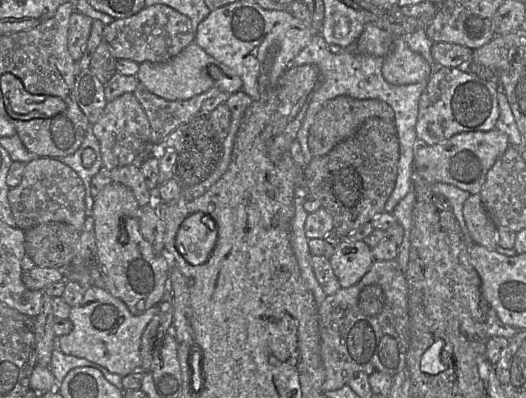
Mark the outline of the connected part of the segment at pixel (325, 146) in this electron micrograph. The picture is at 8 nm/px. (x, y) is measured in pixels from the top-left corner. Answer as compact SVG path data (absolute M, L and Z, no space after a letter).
M340 95L328 101L315 116L308 134L308 145L314 157L323 156L331 151L339 142L351 137L369 118L394 120L393 109L384 101L378 99L356 99Z

